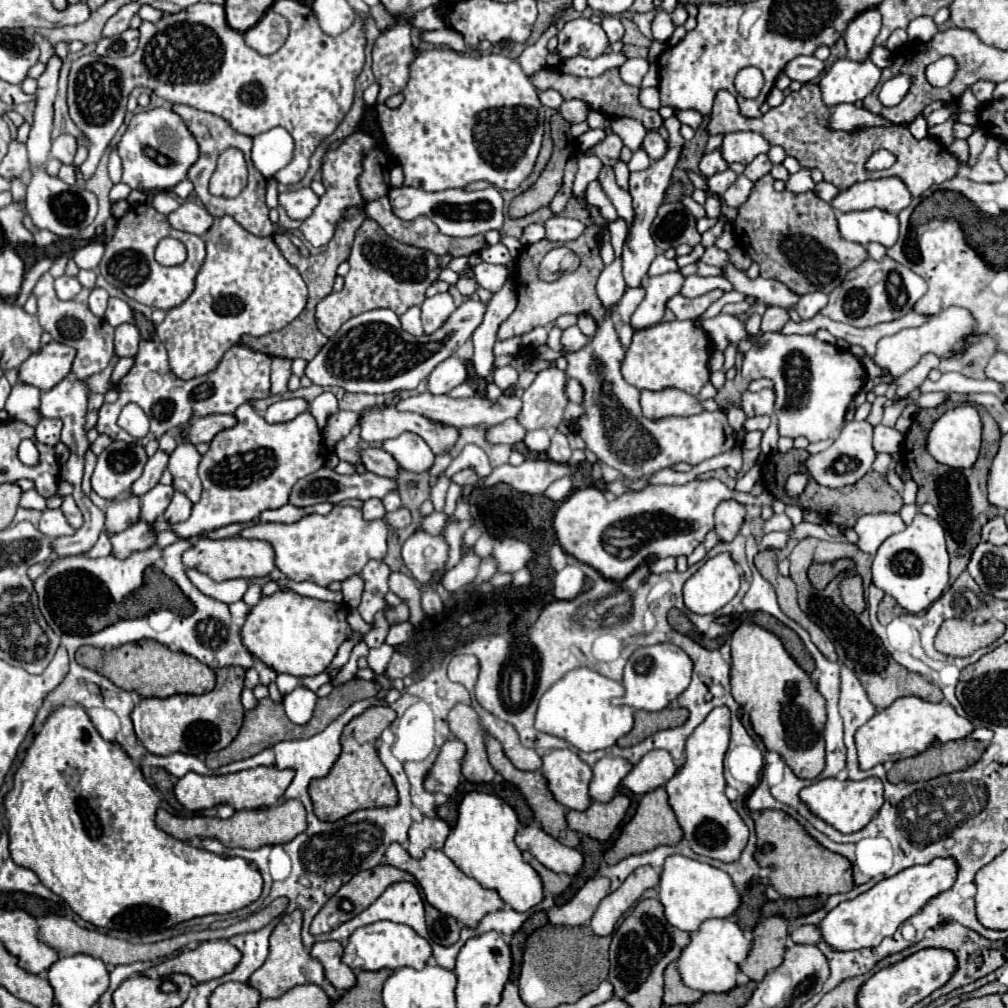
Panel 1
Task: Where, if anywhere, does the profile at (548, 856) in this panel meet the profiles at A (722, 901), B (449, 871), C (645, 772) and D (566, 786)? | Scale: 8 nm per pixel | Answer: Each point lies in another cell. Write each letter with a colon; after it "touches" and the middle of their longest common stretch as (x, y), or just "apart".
A: apart
B: apart
C: apart
D: apart

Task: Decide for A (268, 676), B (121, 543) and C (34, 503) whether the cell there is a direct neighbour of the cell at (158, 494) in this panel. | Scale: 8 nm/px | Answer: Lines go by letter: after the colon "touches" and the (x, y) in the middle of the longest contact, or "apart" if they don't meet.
A: apart
B: touches (146, 520)
C: apart

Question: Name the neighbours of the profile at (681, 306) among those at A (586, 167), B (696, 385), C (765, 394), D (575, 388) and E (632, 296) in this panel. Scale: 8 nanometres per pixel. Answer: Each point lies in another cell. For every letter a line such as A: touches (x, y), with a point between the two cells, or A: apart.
A: apart
B: touches (684, 319)
C: apart
D: apart
E: apart

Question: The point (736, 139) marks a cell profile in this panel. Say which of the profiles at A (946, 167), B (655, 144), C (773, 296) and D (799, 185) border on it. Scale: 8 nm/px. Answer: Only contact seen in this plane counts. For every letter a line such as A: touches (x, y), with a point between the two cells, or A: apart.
A: touches (753, 131)
B: apart
C: apart
D: apart

